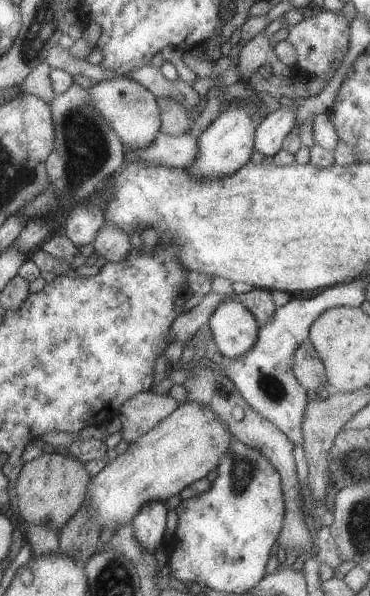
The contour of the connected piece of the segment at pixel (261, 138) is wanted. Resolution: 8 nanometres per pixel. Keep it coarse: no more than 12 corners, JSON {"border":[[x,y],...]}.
{"border":[[280,106],[257,123],[255,148],[266,157],[283,149],[297,123]]}

